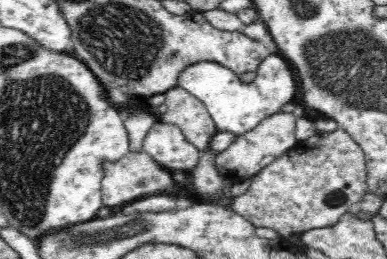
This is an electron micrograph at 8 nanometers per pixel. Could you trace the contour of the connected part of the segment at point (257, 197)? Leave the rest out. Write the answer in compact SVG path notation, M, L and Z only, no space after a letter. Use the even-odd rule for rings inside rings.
M338 128L332 133L318 131L267 165L245 194L232 199L230 208L256 227L271 227L290 236L328 228L345 213L358 212L358 201L368 191L364 152L349 133Z

